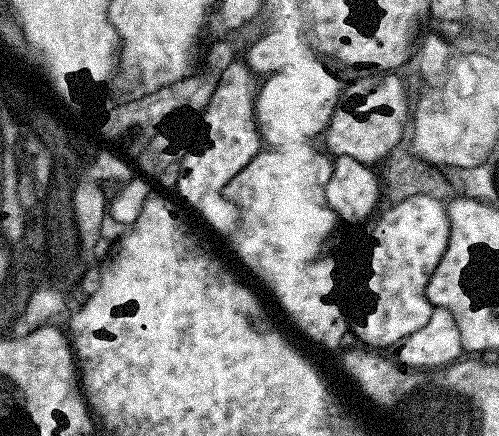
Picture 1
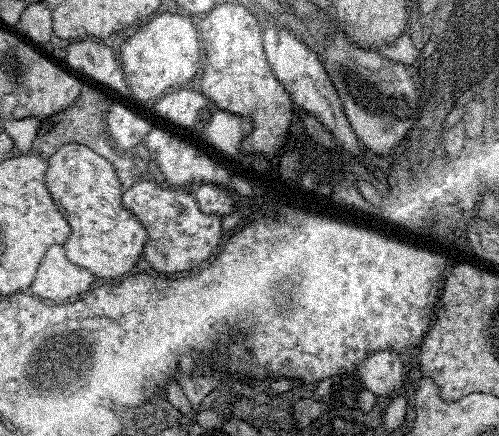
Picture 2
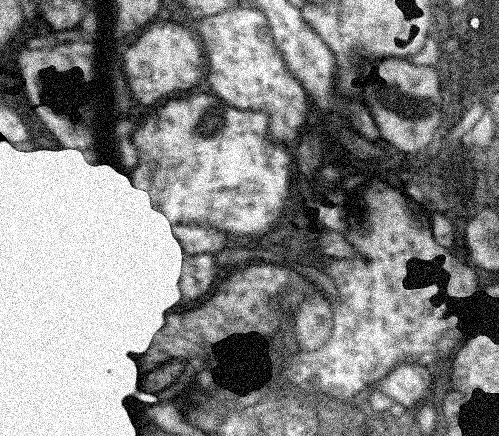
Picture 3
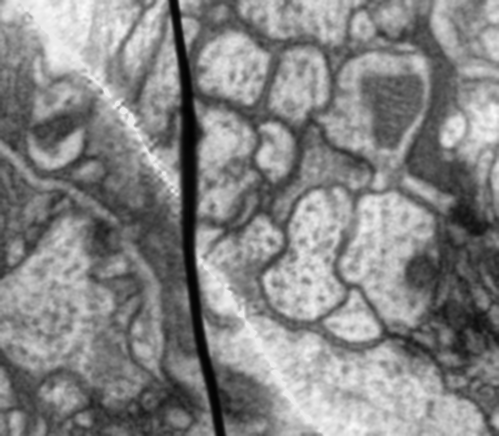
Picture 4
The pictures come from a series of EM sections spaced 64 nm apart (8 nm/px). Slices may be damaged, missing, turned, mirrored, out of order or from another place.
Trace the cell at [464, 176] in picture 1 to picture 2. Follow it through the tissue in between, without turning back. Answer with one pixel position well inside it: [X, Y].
[3, 144]

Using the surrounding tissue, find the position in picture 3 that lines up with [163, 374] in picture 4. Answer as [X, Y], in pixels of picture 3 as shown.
[297, 356]

